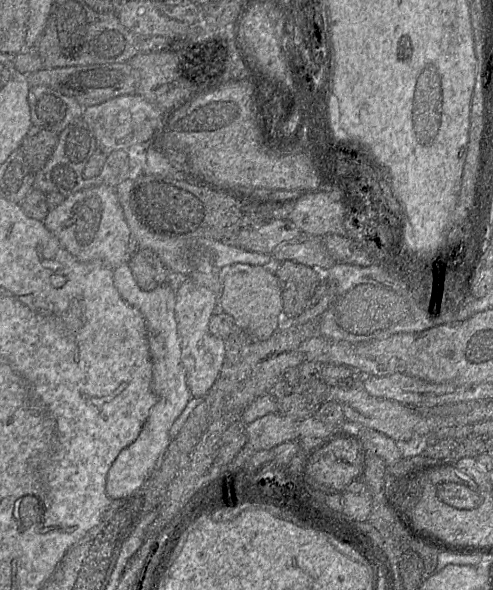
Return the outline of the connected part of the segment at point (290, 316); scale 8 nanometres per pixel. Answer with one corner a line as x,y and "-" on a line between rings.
283,261
275,275
280,283
283,320
293,320
305,309
322,282
322,273
294,261

